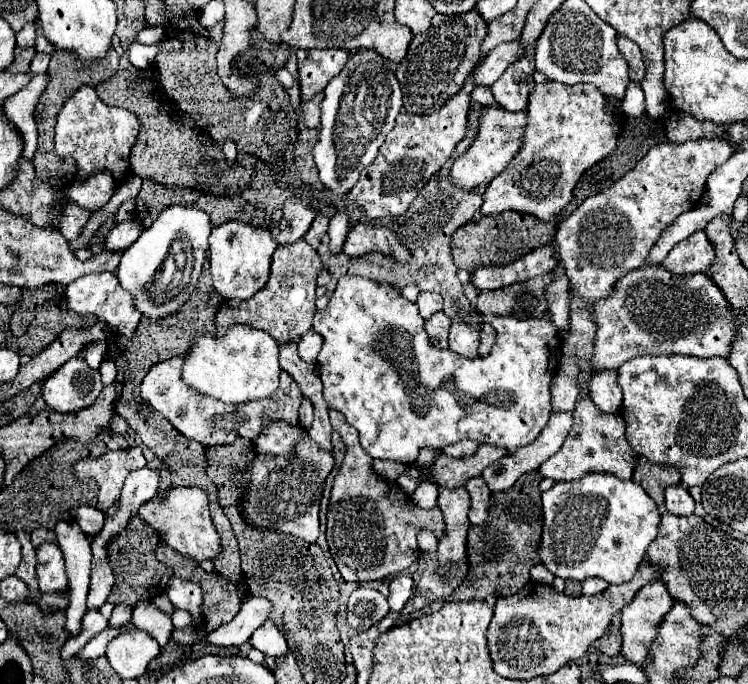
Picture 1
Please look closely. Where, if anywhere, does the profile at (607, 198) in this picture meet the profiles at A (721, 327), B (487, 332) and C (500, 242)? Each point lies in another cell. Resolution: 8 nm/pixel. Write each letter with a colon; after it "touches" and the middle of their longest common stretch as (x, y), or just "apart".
A: touches (594, 320)
B: apart
C: touches (554, 234)

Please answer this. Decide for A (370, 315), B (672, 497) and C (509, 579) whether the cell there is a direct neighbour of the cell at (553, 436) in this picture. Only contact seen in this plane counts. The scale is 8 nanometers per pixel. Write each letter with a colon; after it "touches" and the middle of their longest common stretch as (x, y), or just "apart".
A: touches (534, 438)
B: apart
C: touches (514, 482)

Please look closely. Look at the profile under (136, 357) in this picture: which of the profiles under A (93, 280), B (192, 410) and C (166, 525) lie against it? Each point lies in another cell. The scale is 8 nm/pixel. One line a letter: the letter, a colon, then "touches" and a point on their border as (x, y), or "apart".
A: touches (132, 332)
B: touches (166, 417)
C: touches (209, 513)

